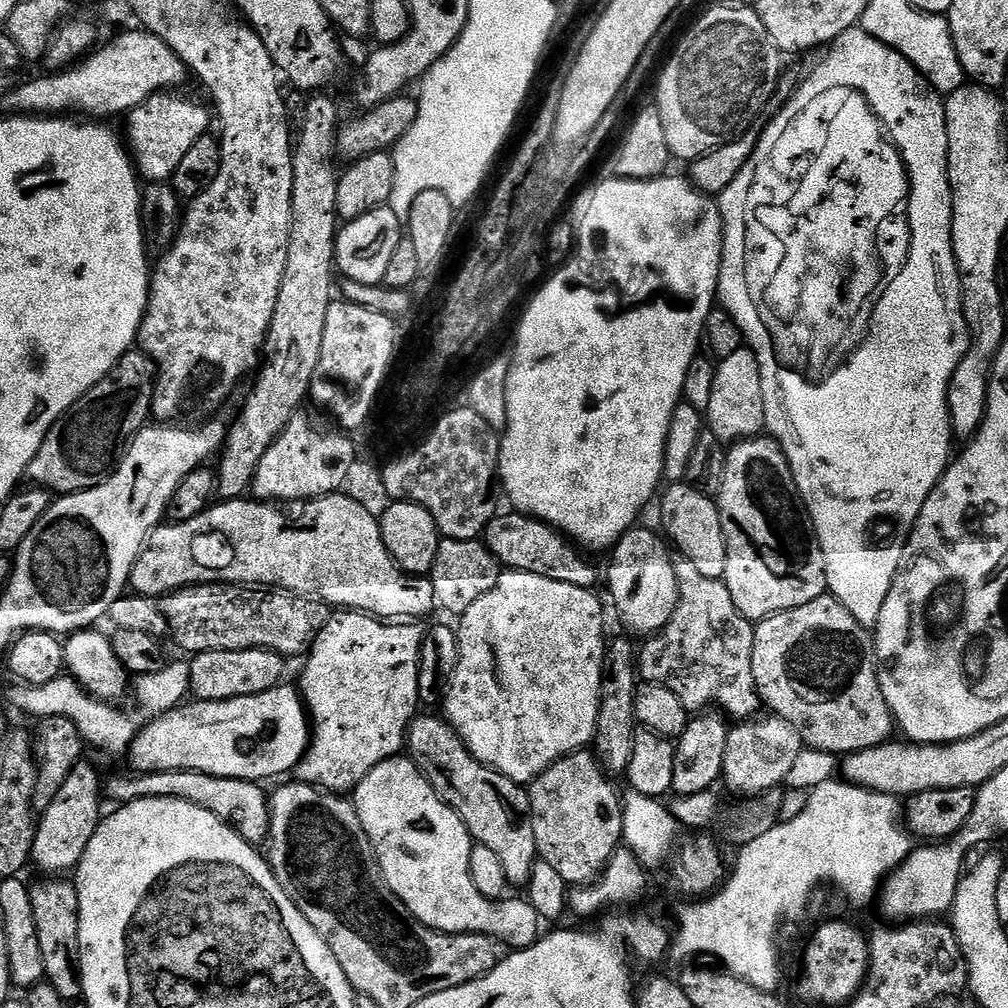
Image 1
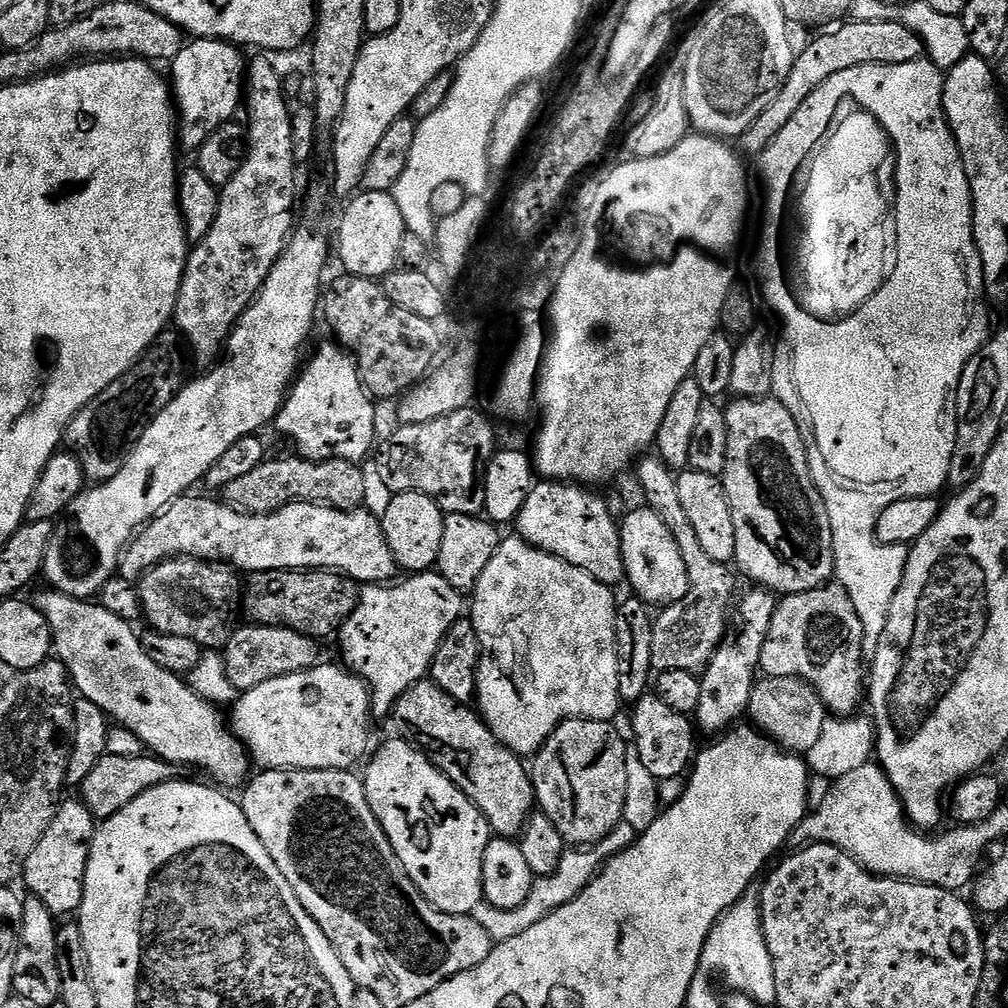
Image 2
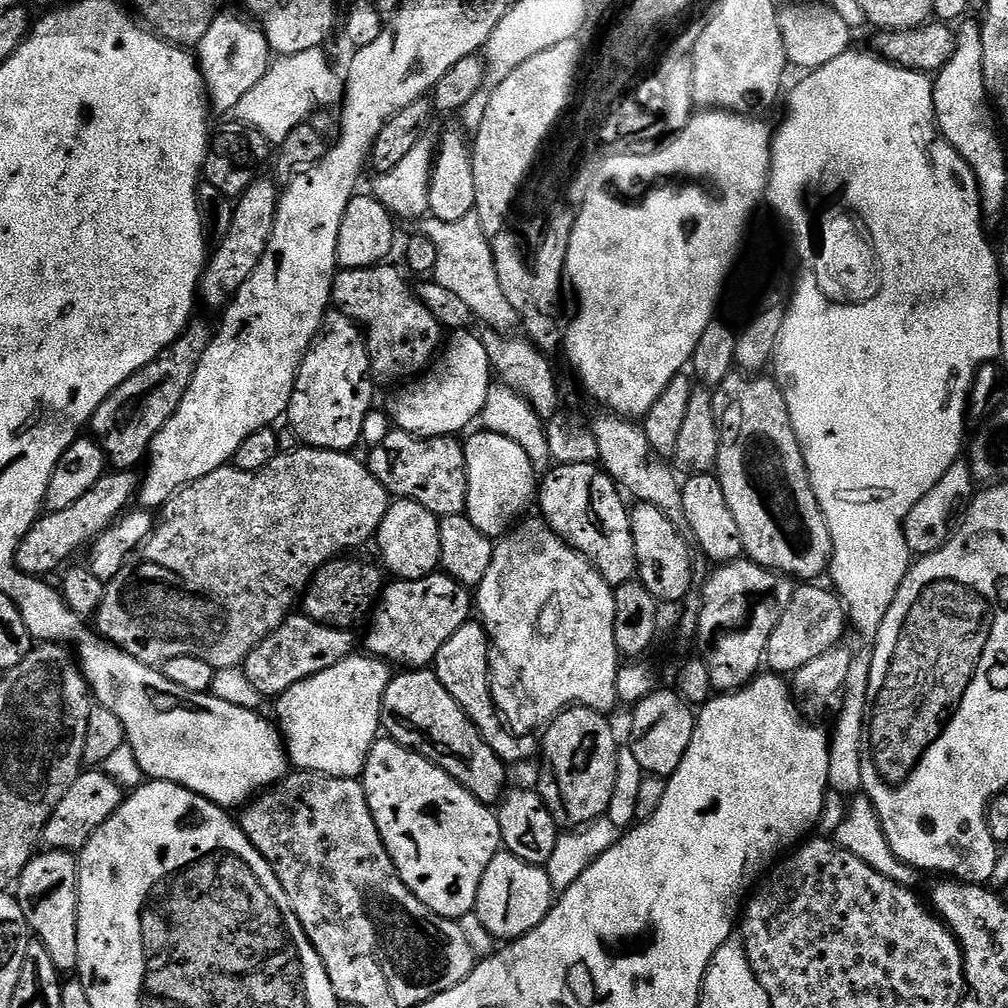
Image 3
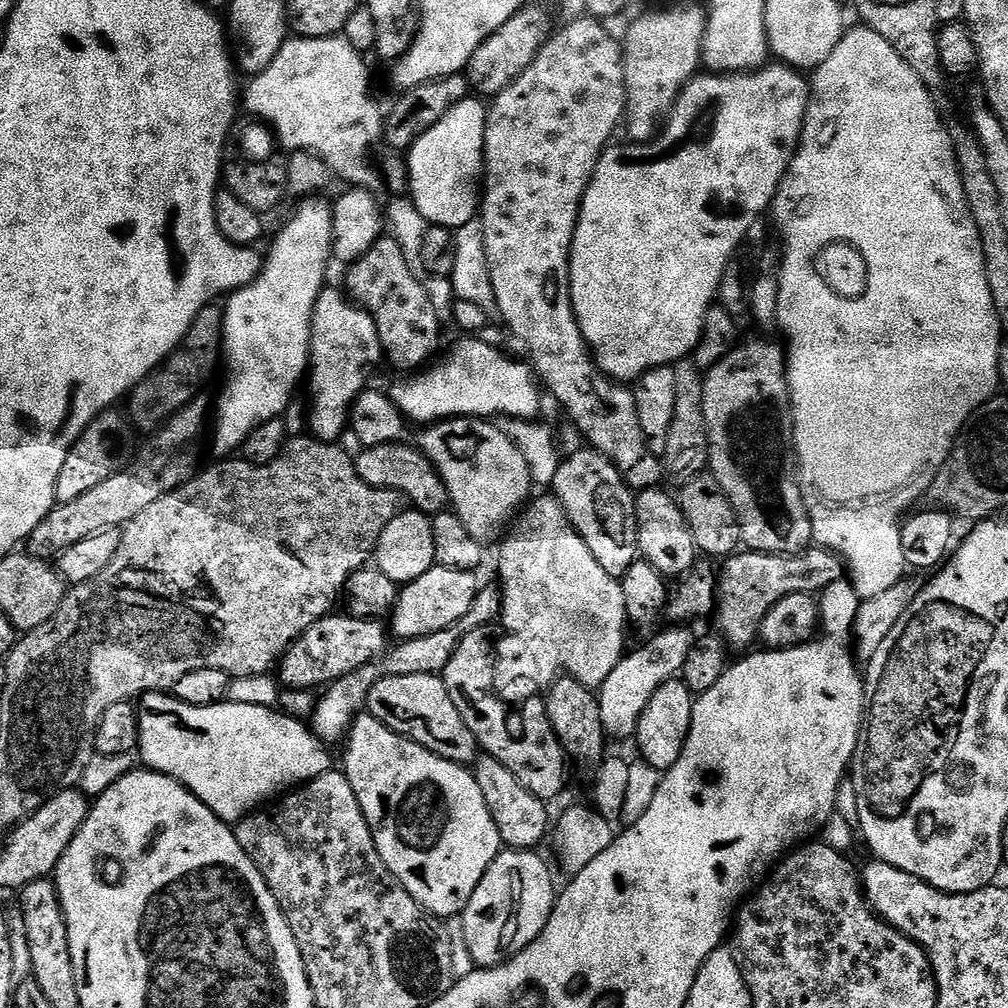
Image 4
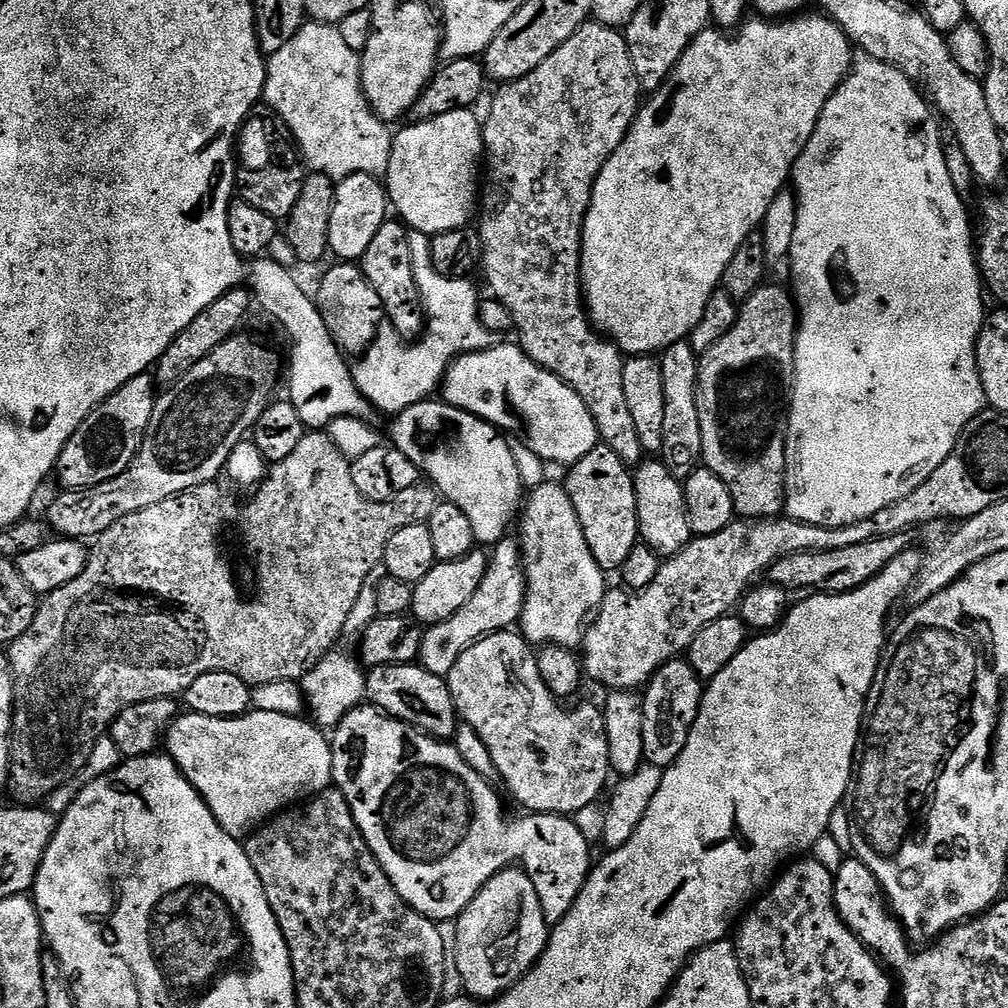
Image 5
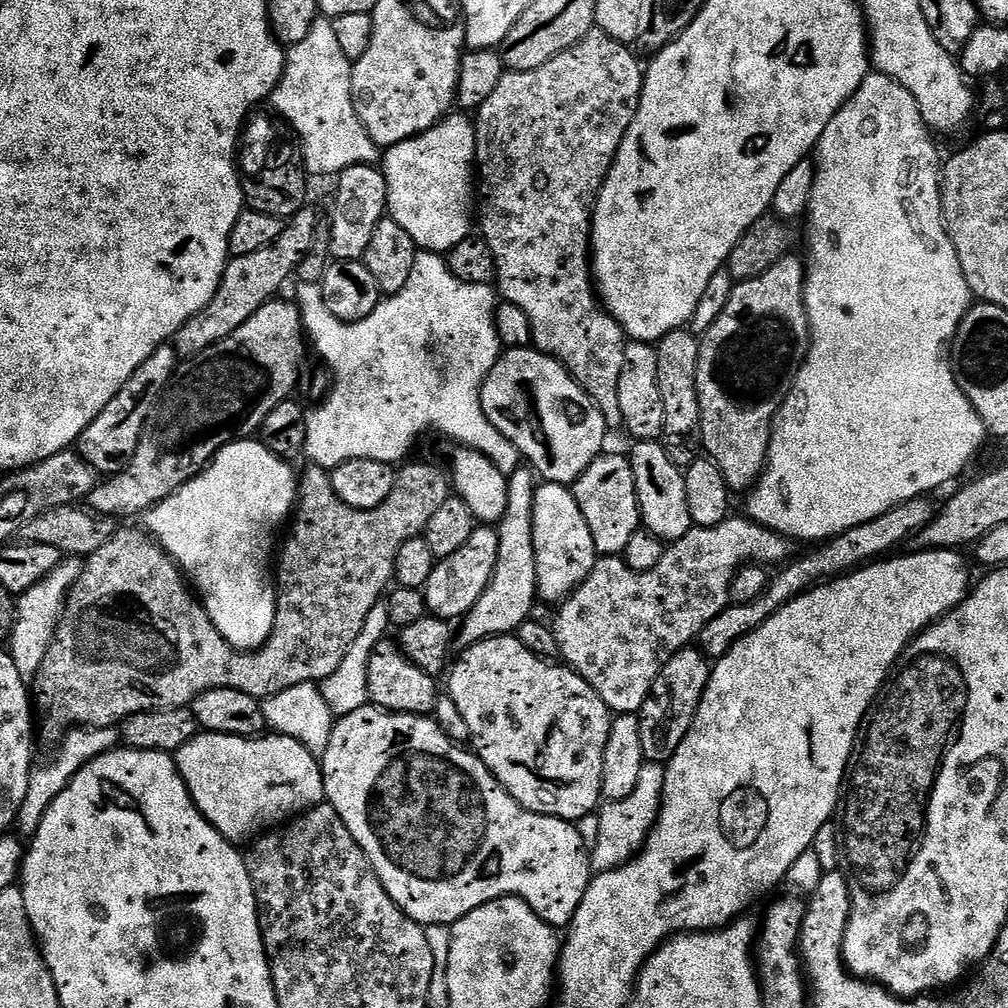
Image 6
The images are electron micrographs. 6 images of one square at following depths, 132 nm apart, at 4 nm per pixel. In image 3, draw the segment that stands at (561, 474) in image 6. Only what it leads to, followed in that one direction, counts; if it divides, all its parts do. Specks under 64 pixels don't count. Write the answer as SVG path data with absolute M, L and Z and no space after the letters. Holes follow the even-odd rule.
M472 330L453 331L448 337L444 357L442 352L423 375L405 383L397 396L389 398L386 415L399 431L425 438L456 436L483 410L488 400L488 387L494 381L494 369L484 341Z

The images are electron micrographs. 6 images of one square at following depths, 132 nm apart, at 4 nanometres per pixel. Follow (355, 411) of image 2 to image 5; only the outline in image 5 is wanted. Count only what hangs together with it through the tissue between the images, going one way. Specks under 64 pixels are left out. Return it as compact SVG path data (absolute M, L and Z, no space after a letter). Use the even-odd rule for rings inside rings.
M336 262L333 268L320 280L314 291L314 299L322 314L322 322L326 322L326 330L334 338L334 342L345 354L363 354L374 342L380 332L381 324L385 323L382 298L370 282L366 282L364 271L352 262Z

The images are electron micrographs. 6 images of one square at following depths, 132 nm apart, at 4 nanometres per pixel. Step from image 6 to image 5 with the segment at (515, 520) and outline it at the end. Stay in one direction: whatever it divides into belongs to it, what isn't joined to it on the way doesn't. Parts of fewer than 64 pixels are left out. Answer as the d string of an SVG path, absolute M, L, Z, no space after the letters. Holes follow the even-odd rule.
M505 538L495 545L491 553L490 563L482 578L482 586L454 614L454 618L446 618L446 622L438 622L424 628L424 637L420 647L419 663L429 669L435 676L447 678L450 670L454 670L454 662L462 658L462 654L471 644L486 638L495 632L509 631L519 621L524 609L524 566L519 543L515 539Z

